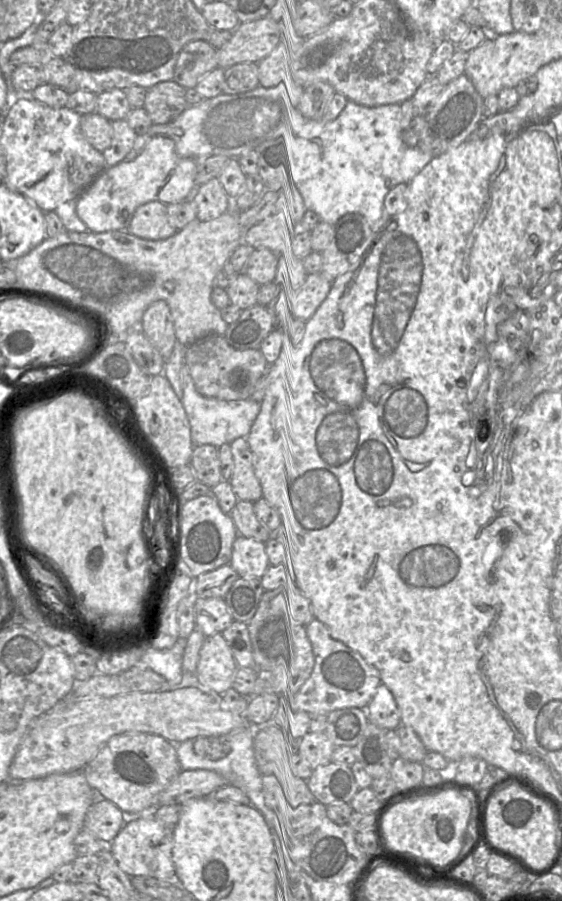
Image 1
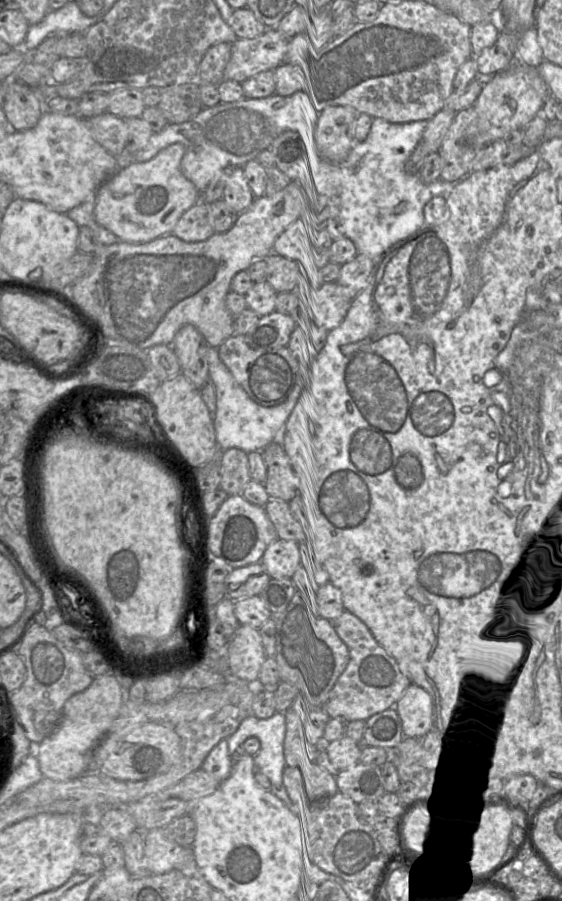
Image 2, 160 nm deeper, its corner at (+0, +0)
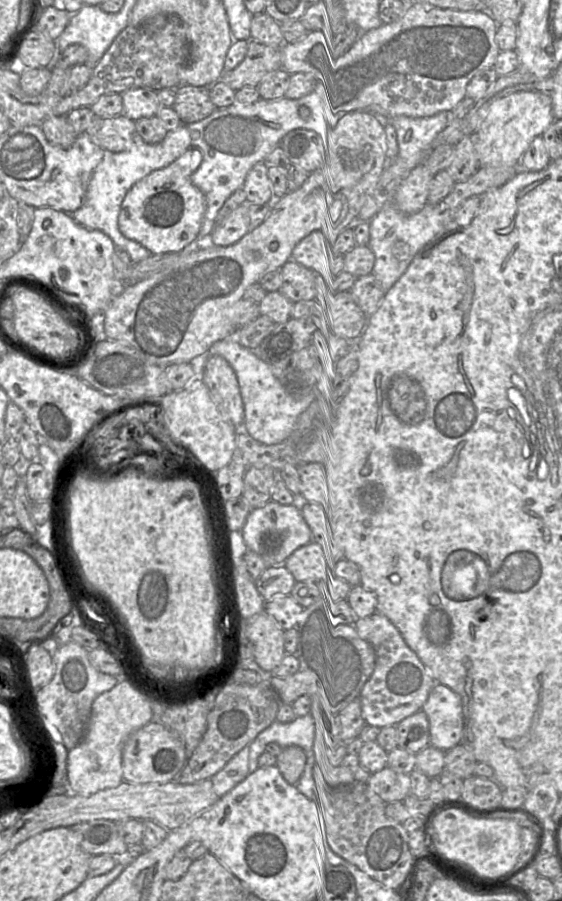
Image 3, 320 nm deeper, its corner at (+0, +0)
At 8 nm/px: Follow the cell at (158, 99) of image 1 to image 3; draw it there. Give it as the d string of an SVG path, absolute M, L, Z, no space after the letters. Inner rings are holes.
M179 85L172 105L183 124L197 122L217 108L211 102L208 87Z

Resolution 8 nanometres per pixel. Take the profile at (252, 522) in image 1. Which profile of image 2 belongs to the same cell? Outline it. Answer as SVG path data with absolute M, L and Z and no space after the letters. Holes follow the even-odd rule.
M270 499L264 509L274 525L278 539L304 542L304 531L293 515L288 502Z

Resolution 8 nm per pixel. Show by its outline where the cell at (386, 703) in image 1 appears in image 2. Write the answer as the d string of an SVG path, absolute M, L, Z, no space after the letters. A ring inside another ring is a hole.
M410 684L394 706L406 737L421 737L437 731L437 713L431 695Z

